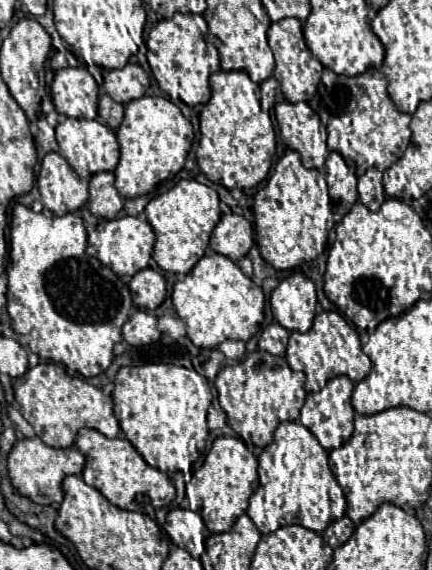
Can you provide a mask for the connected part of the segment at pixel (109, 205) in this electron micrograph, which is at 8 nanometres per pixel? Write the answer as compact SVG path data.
M109 171L95 173L89 179L89 201L87 207L95 217L115 219L123 209L123 197L115 191L115 175Z

